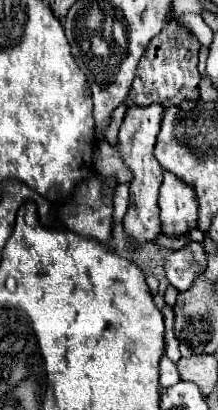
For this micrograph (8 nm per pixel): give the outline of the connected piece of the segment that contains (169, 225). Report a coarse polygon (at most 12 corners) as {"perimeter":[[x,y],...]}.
{"perimeter":[[173,173],[159,189],[161,233],[181,239],[197,229],[195,191]]}

